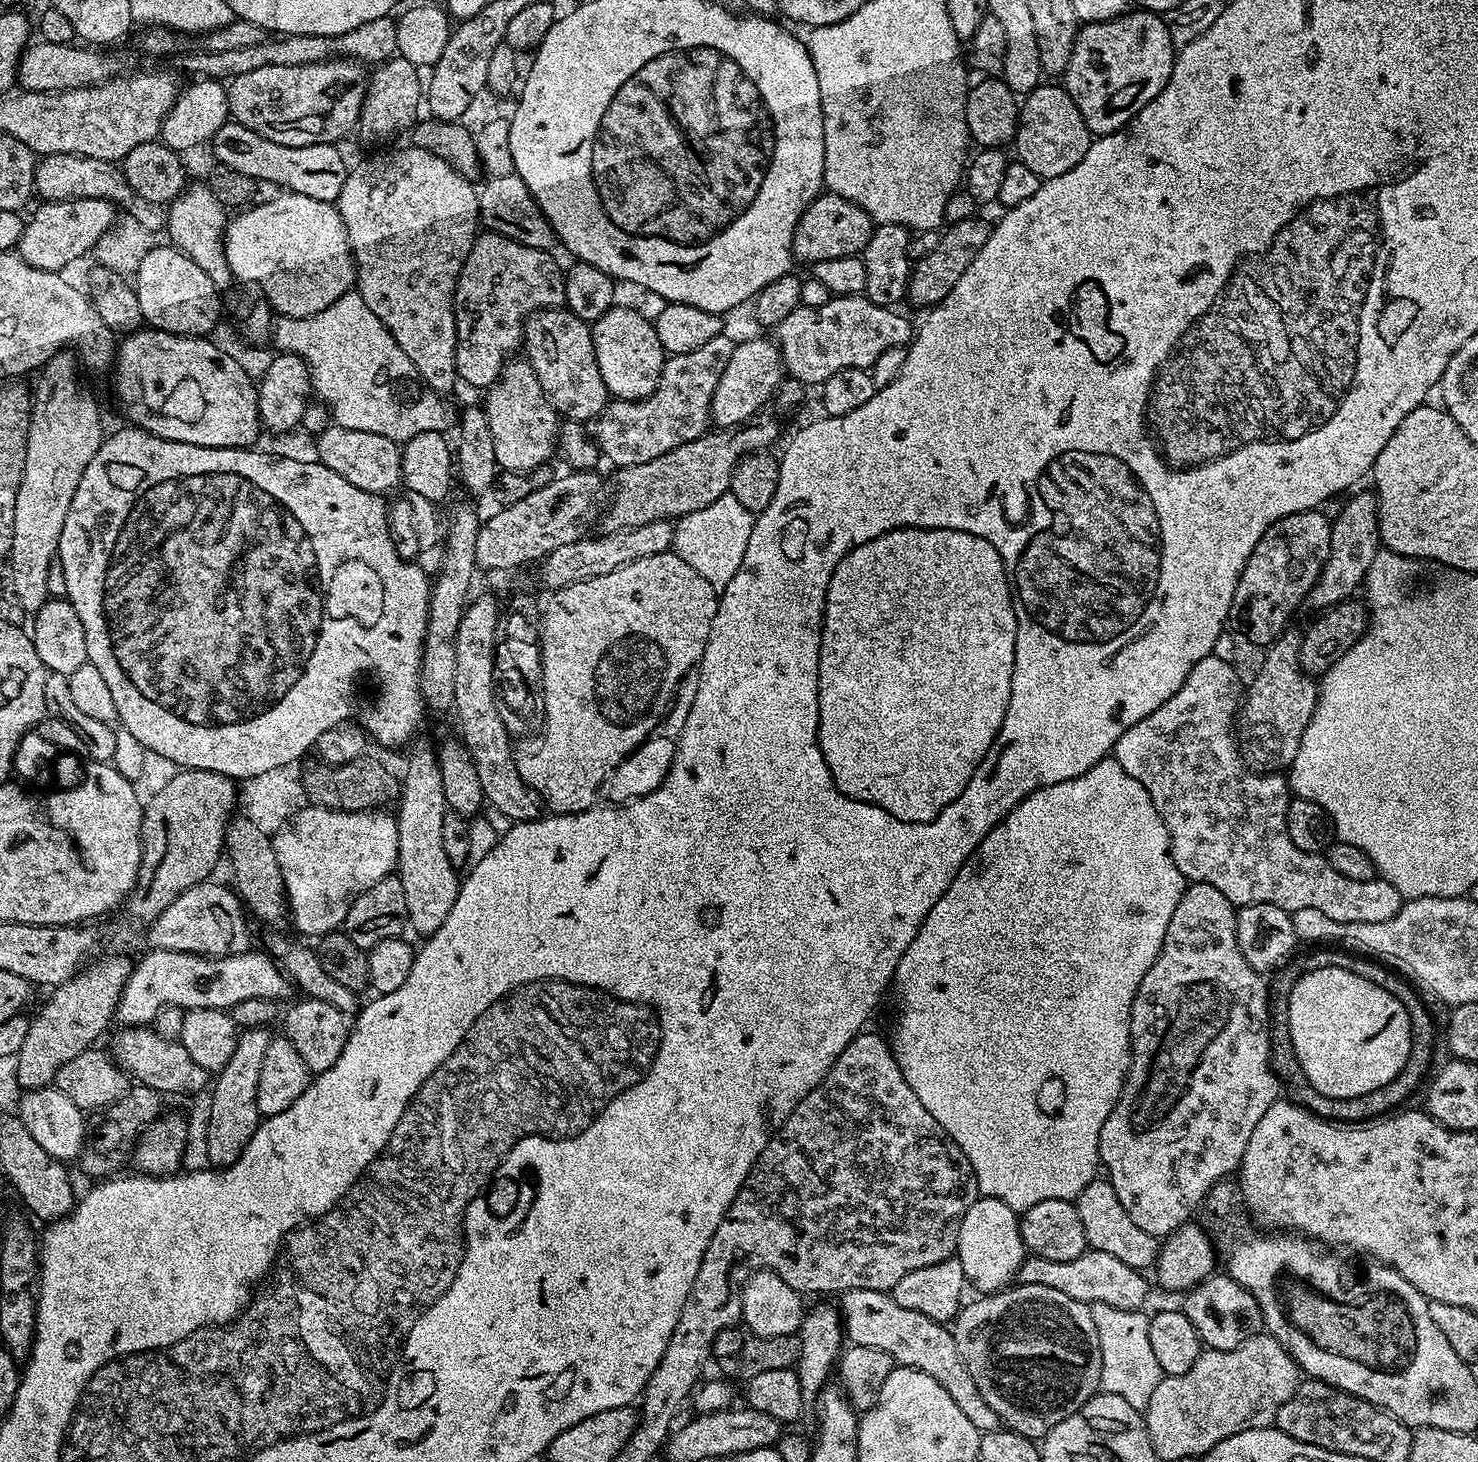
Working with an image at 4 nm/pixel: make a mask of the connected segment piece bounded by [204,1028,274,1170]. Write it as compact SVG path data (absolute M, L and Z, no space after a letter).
M246 1028L236 1037L234 1054L230 1062L215 1073L211 1085L212 1101L208 1104L208 1129L204 1132L204 1148L213 1169L229 1168L246 1150L250 1138L258 1130L261 1114L258 1110L258 1077L262 1074L262 1062L266 1058L266 1046L274 1036L268 1028Z

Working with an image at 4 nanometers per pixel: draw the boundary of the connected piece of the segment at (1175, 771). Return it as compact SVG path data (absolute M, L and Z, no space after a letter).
M1213 654L1202 658L1202 662L1198 662L1198 666L1194 666L1194 670L1190 670L1186 682L1178 690L1178 694L1174 694L1174 698L1162 702L1162 706L1158 706L1158 710L1154 710L1154 714L1146 714L1146 718L1142 718L1142 722L1134 722L1134 726L1130 726L1130 730L1126 730L1122 734L1122 738L1118 738L1114 749L1114 759L1118 762L1118 766L1122 766L1122 770L1126 770L1126 774L1130 774L1130 778L1135 778L1136 781L1142 782L1142 786L1146 786L1146 794L1150 794L1150 802L1154 802L1154 810L1158 810L1168 831L1174 866L1178 866L1185 881L1214 886L1218 890L1222 890L1222 894L1226 894L1226 898L1237 906L1269 904L1291 913L1313 908L1314 910L1322 910L1322 914L1326 914L1326 918L1334 918L1334 922L1346 922L1347 924L1350 922L1386 922L1386 918L1394 918L1394 914L1398 914L1400 909L1402 897L1398 894L1398 890L1394 890L1394 886L1390 886L1390 882L1379 878L1366 882L1354 882L1354 878L1346 878L1343 874L1338 874L1338 870L1334 870L1334 866L1330 866L1327 855L1298 850L1298 846L1294 846L1294 842L1290 842L1290 834L1286 830L1286 810L1290 799L1290 785L1283 775L1250 768L1244 757L1241 756L1234 731L1234 721L1237 719L1241 703L1242 684L1240 688L1240 676L1236 673L1235 666L1230 661L1223 660L1219 654Z

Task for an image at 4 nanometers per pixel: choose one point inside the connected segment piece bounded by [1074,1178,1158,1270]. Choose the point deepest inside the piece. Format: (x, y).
(1109, 1230)

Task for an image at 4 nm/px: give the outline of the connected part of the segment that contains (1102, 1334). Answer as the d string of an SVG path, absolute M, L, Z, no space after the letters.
M1105 1304L1091 1305L1094 1318L1094 1330L1098 1330L1098 1346L1102 1350L1102 1374L1100 1375L1100 1388L1110 1394L1118 1394L1118 1398L1126 1398L1130 1406L1141 1410L1147 1408L1154 1389L1162 1378L1158 1362L1154 1359L1154 1349L1150 1347L1150 1330L1148 1329L1149 1317L1143 1316L1143 1311L1122 1310L1118 1306Z

